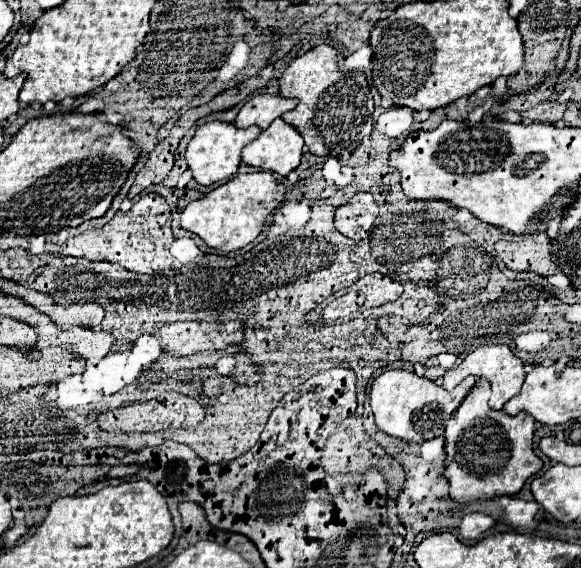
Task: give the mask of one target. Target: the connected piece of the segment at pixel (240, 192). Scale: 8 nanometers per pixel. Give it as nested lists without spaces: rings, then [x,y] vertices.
[[[270,171],[240,173],[228,183],[212,189],[208,195],[188,203],[180,213],[180,227],[196,233],[208,247],[216,251],[238,251],[258,237],[268,215],[284,201],[284,195],[286,187]]]

